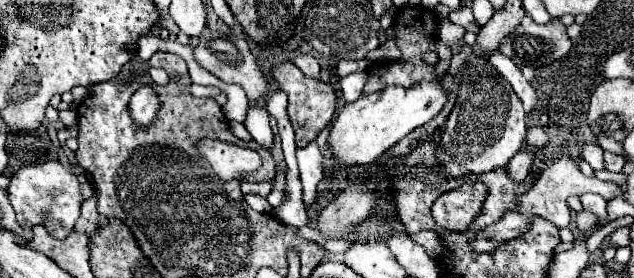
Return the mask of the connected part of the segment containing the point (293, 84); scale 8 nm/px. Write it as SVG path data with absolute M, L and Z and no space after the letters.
M283 62L279 66L271 68L271 78L277 82L277 86L289 96L289 118L291 124L295 128L295 142L297 148L305 148L309 142L313 142L321 130L325 130L329 126L329 122L333 120L333 112L337 106L337 96L335 90L329 82L321 82L317 78L309 78L305 76L295 64L291 62Z

